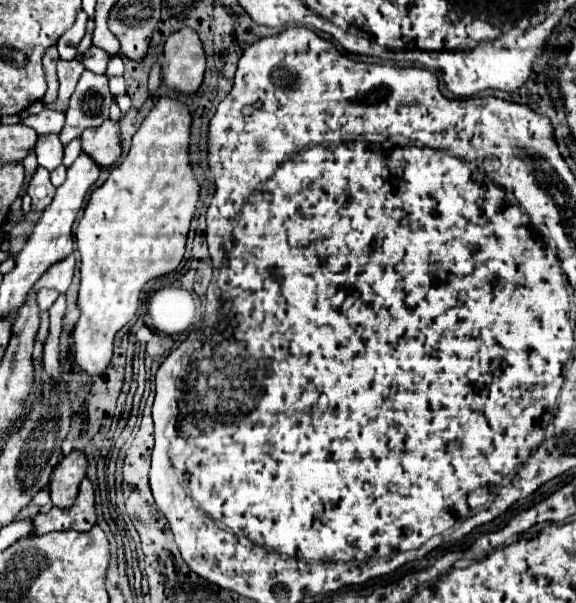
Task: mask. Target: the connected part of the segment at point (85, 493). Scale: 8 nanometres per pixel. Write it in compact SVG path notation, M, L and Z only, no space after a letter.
M83 478L79 484L79 496L69 510L51 508L49 514L35 516L35 532L31 536L47 534L53 530L77 530L87 532L95 526L95 498L93 498L93 484L89 478Z

